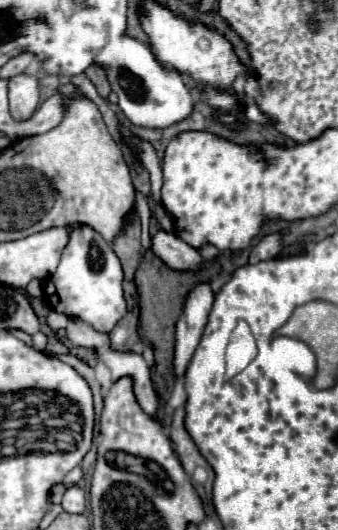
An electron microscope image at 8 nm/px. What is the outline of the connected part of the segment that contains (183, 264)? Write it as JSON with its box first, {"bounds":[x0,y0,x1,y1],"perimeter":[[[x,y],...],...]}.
{"bounds":[150,230,202,270],"perimeter":[[[158,230],[152,236],[150,250],[174,270],[198,270],[202,266],[202,256],[196,248],[164,230]]]}

